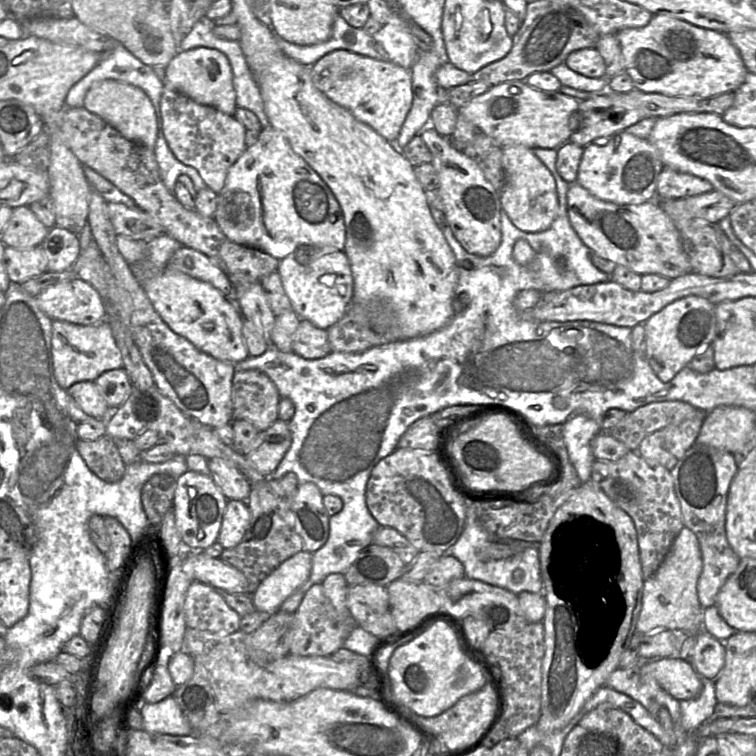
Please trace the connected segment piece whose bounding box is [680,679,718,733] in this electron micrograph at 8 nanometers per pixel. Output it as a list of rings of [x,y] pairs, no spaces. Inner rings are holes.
[[[702,679],[703,688],[700,695],[695,699],[680,701],[681,731],[692,733],[706,721],[713,718],[717,702],[715,682]]]

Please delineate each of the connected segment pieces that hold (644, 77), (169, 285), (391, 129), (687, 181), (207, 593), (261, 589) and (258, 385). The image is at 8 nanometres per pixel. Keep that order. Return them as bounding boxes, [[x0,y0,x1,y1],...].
[[616,15,748,98],[142,268,249,364],[310,49,413,143],[657,167,713,199],[184,581,241,634],[251,550,312,614],[232,370,280,432]]

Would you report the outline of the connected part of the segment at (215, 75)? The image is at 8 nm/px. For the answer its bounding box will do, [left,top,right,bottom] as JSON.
[165,47,237,116]

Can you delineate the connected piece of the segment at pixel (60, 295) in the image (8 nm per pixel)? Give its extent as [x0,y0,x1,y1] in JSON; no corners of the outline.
[36,278,105,325]

